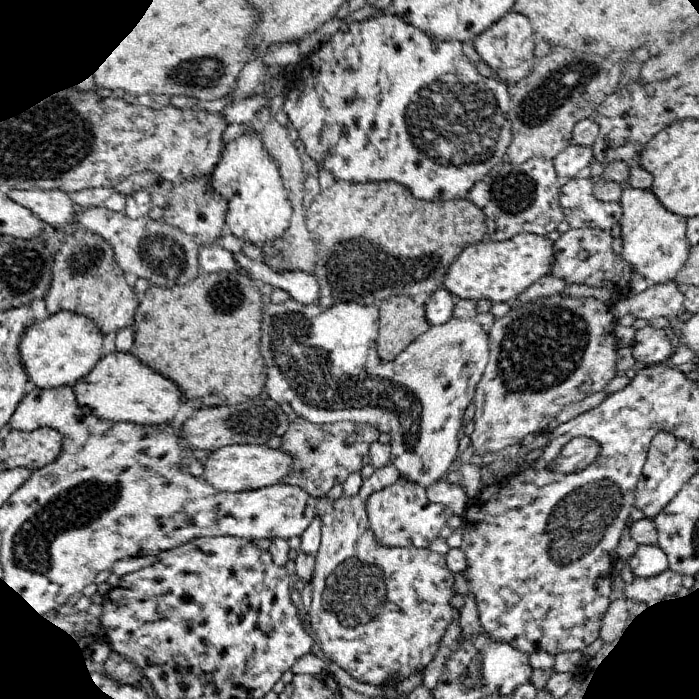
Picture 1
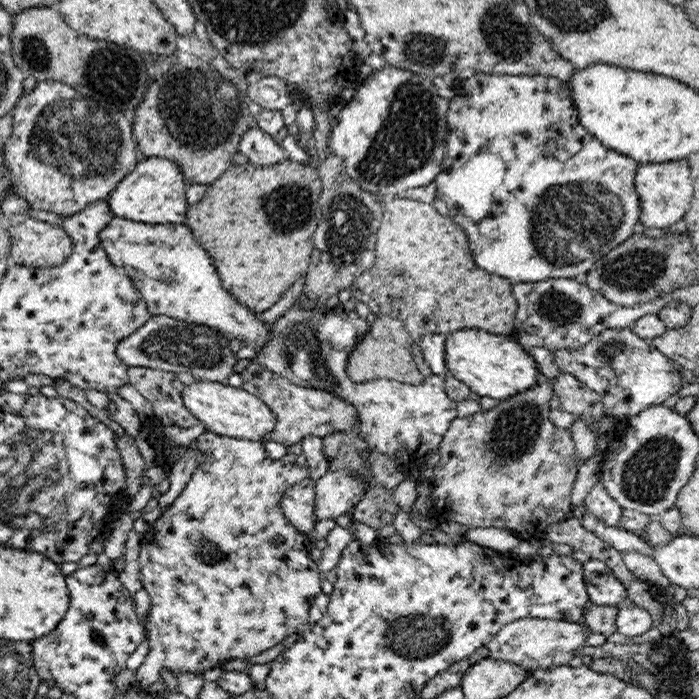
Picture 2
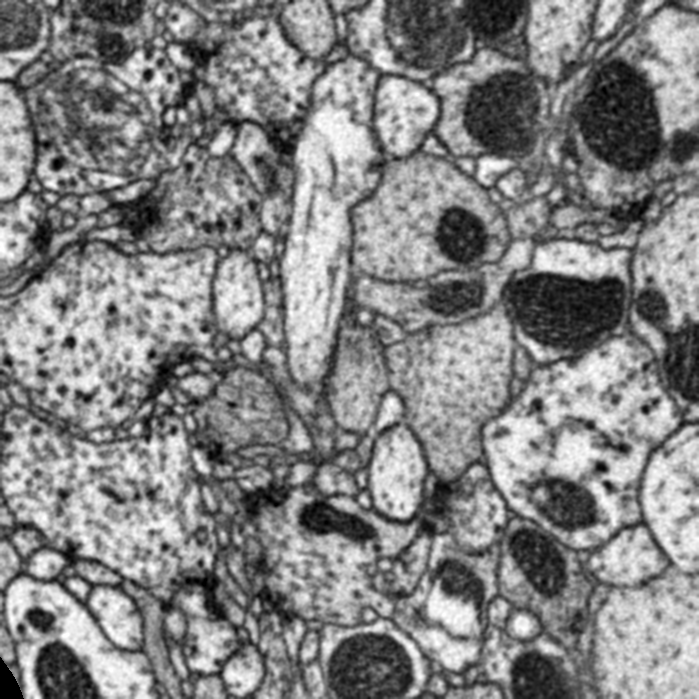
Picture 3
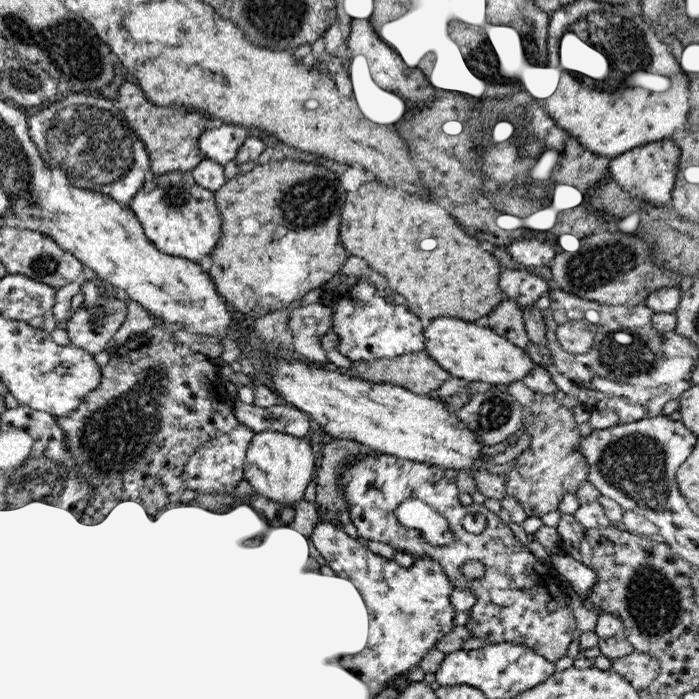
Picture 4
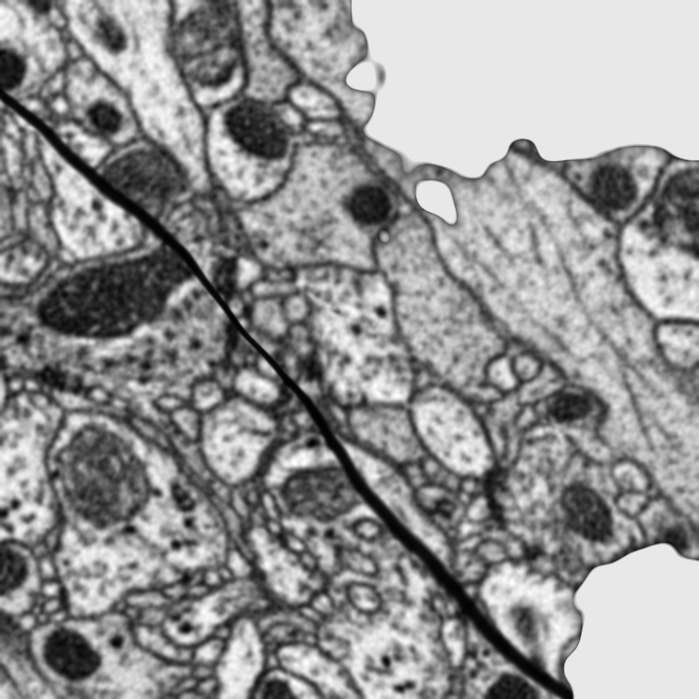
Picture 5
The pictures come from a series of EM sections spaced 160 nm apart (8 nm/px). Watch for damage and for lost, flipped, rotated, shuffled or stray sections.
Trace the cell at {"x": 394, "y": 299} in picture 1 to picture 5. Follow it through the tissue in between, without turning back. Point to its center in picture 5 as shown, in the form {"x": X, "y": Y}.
{"x": 388, "y": 432}

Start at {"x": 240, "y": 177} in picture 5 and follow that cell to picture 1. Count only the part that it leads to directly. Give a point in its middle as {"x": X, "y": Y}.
{"x": 58, "y": 350}

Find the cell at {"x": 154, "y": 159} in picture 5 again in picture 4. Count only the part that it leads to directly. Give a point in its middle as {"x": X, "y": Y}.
{"x": 103, "y": 311}

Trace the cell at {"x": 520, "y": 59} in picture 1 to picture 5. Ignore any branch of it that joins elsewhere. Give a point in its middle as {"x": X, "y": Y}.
{"x": 683, "y": 344}

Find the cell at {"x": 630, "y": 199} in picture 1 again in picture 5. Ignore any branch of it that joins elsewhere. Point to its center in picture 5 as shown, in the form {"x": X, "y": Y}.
{"x": 537, "y": 617}

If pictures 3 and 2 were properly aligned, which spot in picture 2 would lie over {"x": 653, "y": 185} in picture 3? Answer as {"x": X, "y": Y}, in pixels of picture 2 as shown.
{"x": 329, "y": 5}

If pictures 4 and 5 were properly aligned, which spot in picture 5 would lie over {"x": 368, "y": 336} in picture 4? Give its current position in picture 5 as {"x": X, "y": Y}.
{"x": 370, "y": 369}

